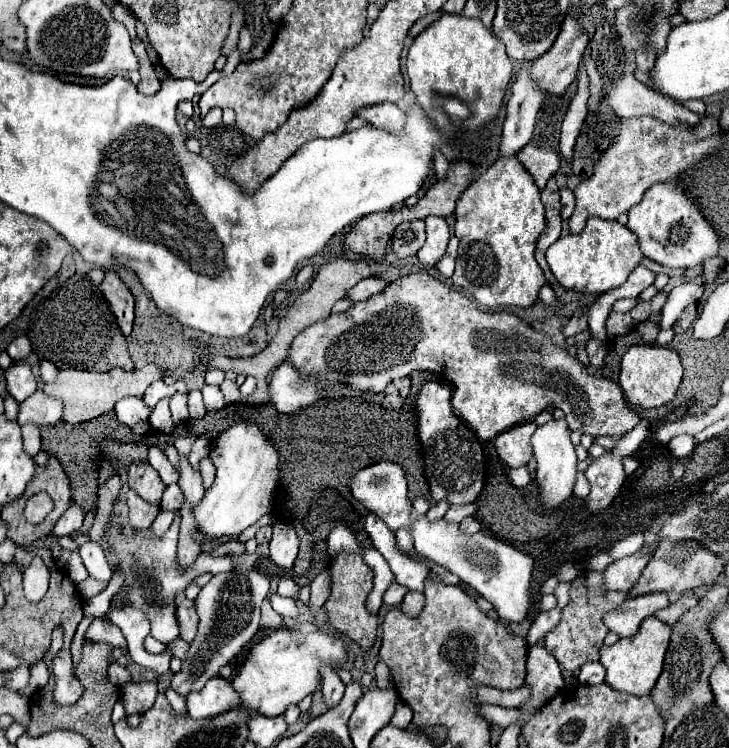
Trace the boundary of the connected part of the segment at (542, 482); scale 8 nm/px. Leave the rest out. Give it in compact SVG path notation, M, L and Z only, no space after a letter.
M565 418L563 420L549 420L547 424L539 426L535 434L531 436L531 446L533 446L533 456L537 460L537 472L535 472L535 482L541 488L541 504L549 508L557 508L563 504L571 494L575 486L575 474L577 474L577 456L575 456L575 446L571 444L569 438L569 428Z

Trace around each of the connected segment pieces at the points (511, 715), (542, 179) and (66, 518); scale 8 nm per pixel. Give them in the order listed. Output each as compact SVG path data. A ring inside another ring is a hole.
M481 704L479 712L491 722L497 724L501 728L507 728L511 722L515 722L519 718L519 710L513 708L501 708L501 706L493 706L493 704Z
M527 144L523 150L517 152L517 160L525 166L525 170L533 176L535 184L543 190L547 180L559 170L559 154L555 150L537 148L533 144Z
M71 504L65 510L65 514L57 520L57 524L53 528L53 534L57 534L57 536L71 536L73 532L77 532L81 528L83 518L85 518L85 512L77 504Z

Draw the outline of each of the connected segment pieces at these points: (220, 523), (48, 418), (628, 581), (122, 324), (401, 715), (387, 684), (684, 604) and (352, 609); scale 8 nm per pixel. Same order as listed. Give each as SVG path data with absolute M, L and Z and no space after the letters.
M237 422L215 440L211 448L211 460L217 468L217 478L213 486L205 492L203 500L193 508L197 530L209 538L241 534L265 512L273 510L279 490L277 448L257 424Z
M41 390L35 392L35 396L29 396L19 404L19 424L35 422L37 426L43 424L57 424L63 420L63 406L55 400L45 396Z
M635 552L631 556L625 556L621 560L615 560L607 570L605 570L605 588L607 590L619 590L619 592L629 592L631 586L639 580L643 568L647 566L651 554L641 554Z
M115 270L105 272L105 278L103 278L99 288L101 288L105 300L109 302L121 332L125 336L129 336L131 326L133 326L133 308L135 308L135 302L133 302L133 296L131 296L129 288L121 282L121 278L117 276Z
M398 701L395 714L393 714L393 718L391 718L391 724L393 724L393 726L399 726L399 728L407 728L407 726L411 724L411 718L413 718L411 708L409 708L405 702Z
M377 662L377 666L375 666L375 682L377 682L379 688L393 688L391 672L389 672L385 662Z
M681 596L677 602L669 604L667 608L663 608L659 614L655 614L661 622L665 622L667 626L673 626L675 622L679 622L679 618L697 604L697 596Z
M341 552L333 558L331 564L331 592L327 602L323 604L331 628L337 632L343 632L347 638L351 638L359 648L371 648L377 640L377 626L379 618L377 614L371 614L367 610L367 596L373 588L373 570L365 564L361 554L349 554Z

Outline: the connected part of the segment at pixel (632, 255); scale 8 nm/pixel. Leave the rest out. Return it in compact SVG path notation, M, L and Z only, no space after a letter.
M589 218L581 234L567 234L553 242L547 250L547 264L555 274L557 282L575 292L583 294L603 294L611 288L621 286L635 266L639 266L643 252L639 248L637 236L617 220Z

